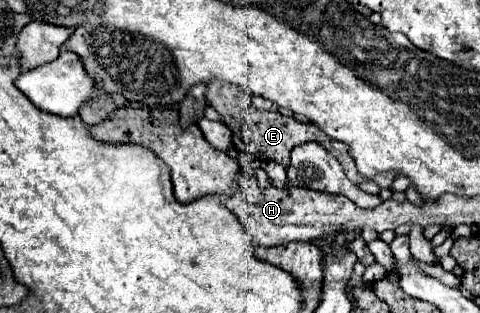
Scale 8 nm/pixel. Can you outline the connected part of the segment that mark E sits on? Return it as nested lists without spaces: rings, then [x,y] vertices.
[[[212,80],[208,82],[208,92],[206,92],[206,102],[216,108],[222,118],[224,118],[224,124],[228,124],[230,130],[238,130],[242,140],[246,142],[246,152],[250,154],[256,154],[258,158],[266,158],[266,160],[276,160],[278,164],[282,166],[288,166],[288,160],[290,160],[290,150],[298,144],[304,144],[304,142],[320,142],[322,146],[326,146],[334,156],[340,158],[340,164],[342,168],[346,170],[346,176],[354,182],[354,184],[362,184],[364,182],[364,176],[358,174],[356,170],[356,162],[352,160],[350,152],[348,152],[348,146],[346,144],[340,144],[336,140],[332,140],[326,132],[320,132],[320,128],[316,128],[316,124],[302,124],[298,122],[296,118],[292,116],[272,116],[272,112],[266,112],[266,110],[256,110],[252,100],[250,100],[250,92],[244,92],[232,84],[226,84],[226,82],[220,82],[220,80]]]

